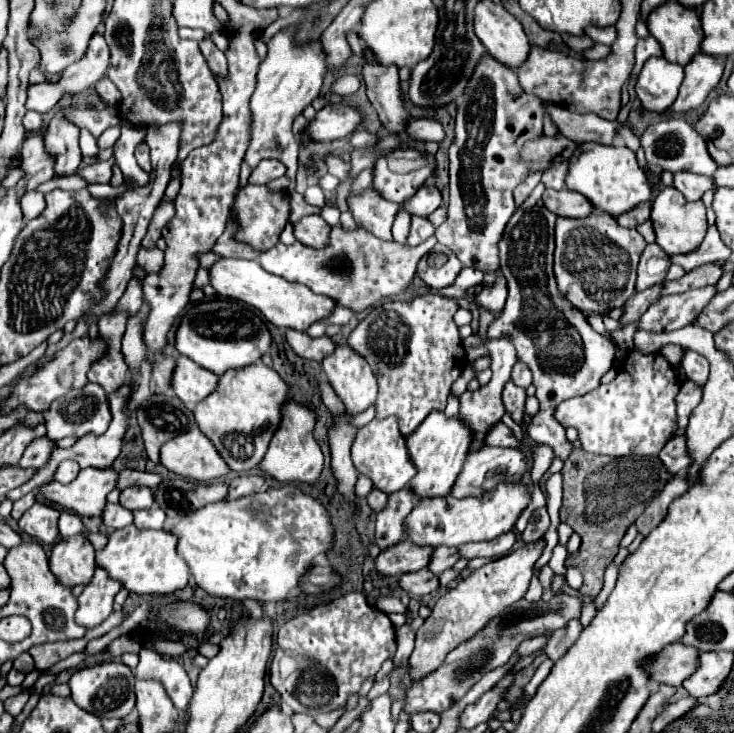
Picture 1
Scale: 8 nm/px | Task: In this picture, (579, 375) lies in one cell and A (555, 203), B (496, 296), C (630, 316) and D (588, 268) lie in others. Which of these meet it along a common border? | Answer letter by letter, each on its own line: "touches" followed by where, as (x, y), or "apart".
A: touches (550, 210)
B: touches (506, 289)
C: apart
D: touches (555, 277)

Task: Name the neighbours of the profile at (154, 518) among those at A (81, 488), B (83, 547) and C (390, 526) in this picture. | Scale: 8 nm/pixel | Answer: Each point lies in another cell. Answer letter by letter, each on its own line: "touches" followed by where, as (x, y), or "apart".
A: apart
B: apart
C: apart

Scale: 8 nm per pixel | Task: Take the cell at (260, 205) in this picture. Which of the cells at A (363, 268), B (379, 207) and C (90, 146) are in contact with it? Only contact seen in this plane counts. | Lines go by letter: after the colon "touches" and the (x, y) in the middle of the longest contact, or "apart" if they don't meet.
A: touches (271, 247)
B: apart
C: apart

